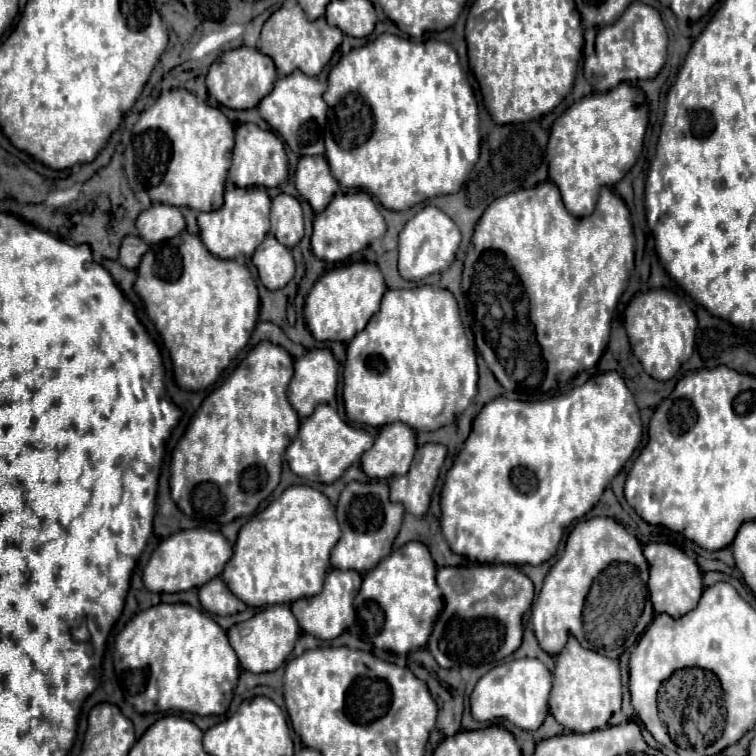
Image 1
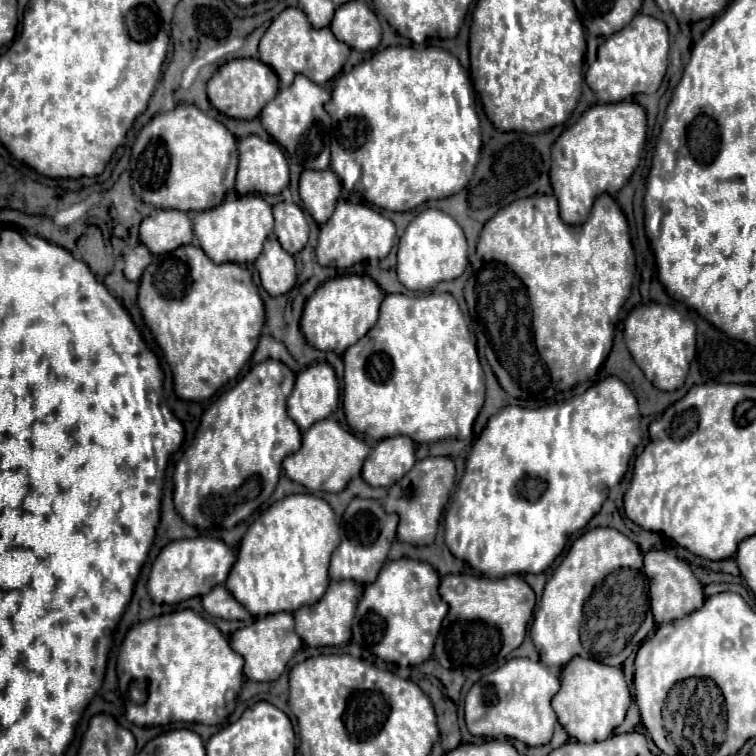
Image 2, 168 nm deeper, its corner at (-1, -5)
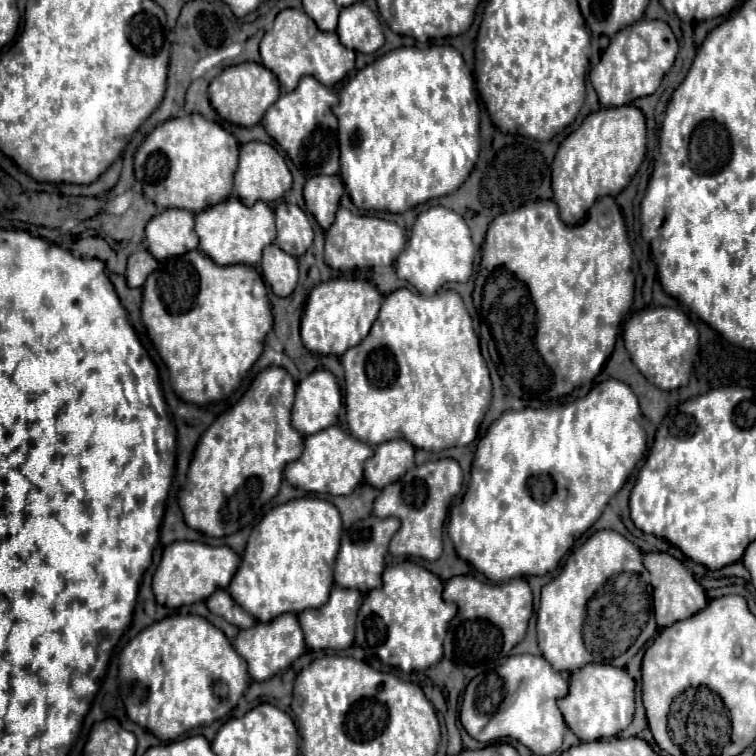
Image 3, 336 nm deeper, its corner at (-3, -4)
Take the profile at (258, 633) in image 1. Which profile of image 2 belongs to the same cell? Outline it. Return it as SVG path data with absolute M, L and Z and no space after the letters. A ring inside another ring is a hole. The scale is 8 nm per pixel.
M278 612L278 614L258 618L250 626L236 630L230 638L230 644L244 658L244 676L250 680L268 682L268 680L276 680L284 672L288 660L302 646L302 640L296 636L292 614Z

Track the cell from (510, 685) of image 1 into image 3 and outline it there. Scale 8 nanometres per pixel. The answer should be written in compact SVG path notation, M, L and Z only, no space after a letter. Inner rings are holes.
M512 655L496 671L474 677L466 691L460 709L460 721L470 737L482 743L504 737L516 739L536 755L550 755L560 749L566 731L564 717L556 699L568 691L566 673L554 671L546 659L536 655Z

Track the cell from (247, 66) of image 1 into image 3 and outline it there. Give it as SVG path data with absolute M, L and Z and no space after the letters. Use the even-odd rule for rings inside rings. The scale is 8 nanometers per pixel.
M240 63L226 67L208 87L210 103L218 111L218 115L234 125L252 127L258 125L270 103L274 103L280 95L280 83L276 75L266 69L262 63Z

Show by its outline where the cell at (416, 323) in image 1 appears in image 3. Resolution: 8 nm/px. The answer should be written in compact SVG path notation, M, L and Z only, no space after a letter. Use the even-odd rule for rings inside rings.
M408 289L392 291L384 297L380 315L366 339L348 349L340 361L345 376L346 419L350 433L356 439L372 447L390 439L406 439L414 443L414 447L426 451L468 445L476 439L492 399L492 383L478 335L472 329L472 319L456 291L440 291L432 297Z

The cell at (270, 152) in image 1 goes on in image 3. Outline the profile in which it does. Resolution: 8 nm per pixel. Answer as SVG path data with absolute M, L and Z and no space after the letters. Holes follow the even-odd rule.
M250 141L240 145L240 163L234 175L234 189L236 189L236 195L242 199L242 203L252 207L258 199L274 201L282 197L284 191L288 191L290 187L292 187L292 175L286 167L284 157L272 145L262 141Z

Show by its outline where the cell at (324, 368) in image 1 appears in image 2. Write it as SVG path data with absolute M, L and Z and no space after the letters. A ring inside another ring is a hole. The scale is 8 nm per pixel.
M326 362L312 364L296 376L296 386L288 398L288 416L304 432L338 408L338 394L338 380L332 366Z

